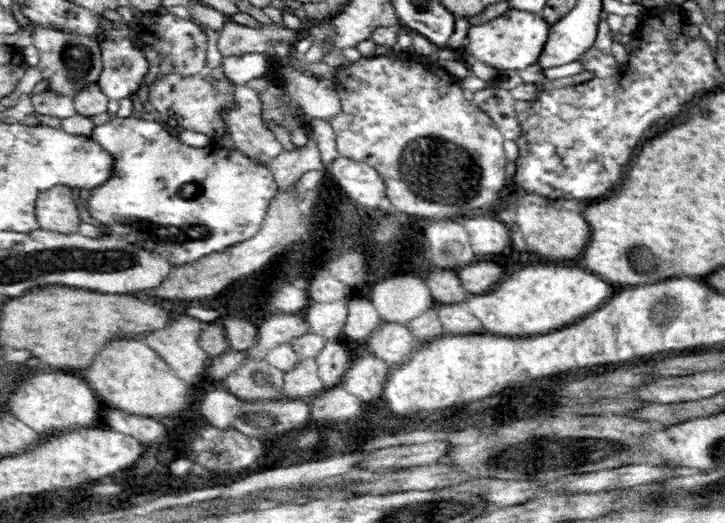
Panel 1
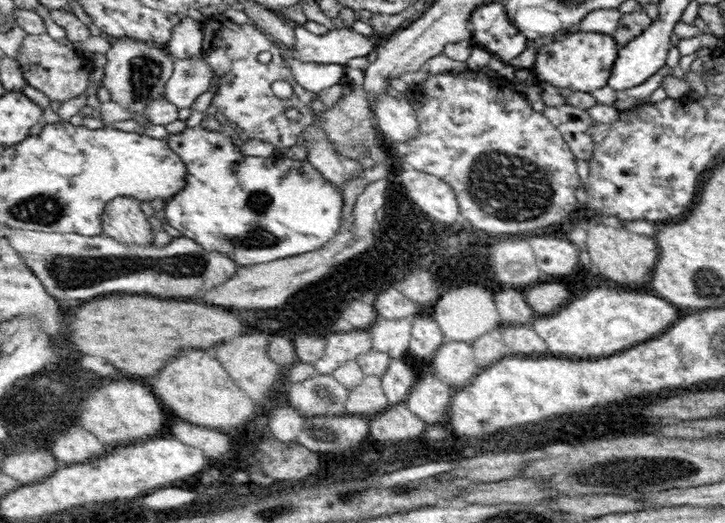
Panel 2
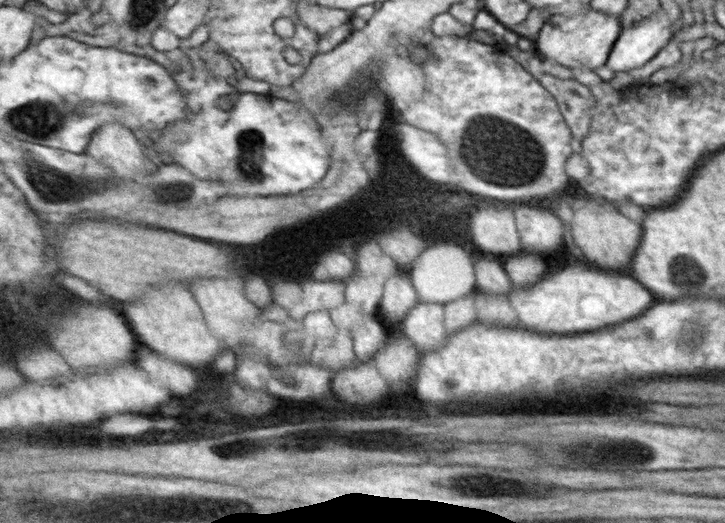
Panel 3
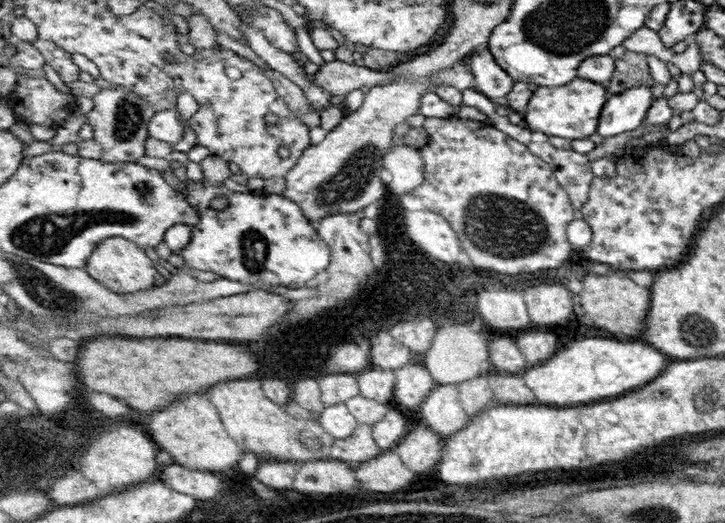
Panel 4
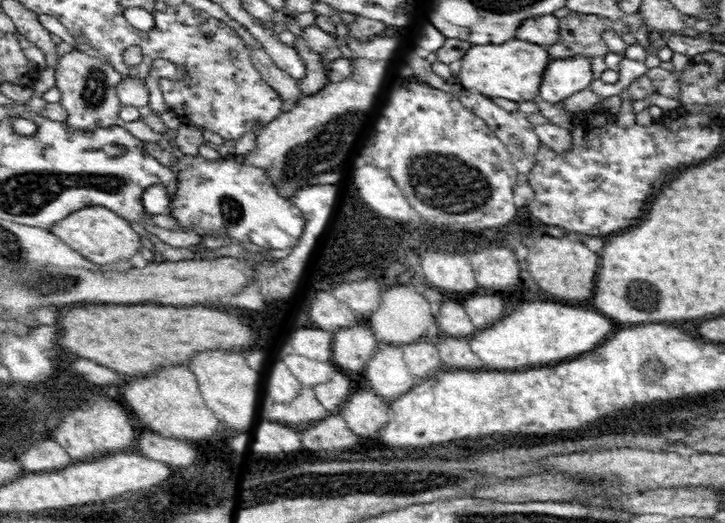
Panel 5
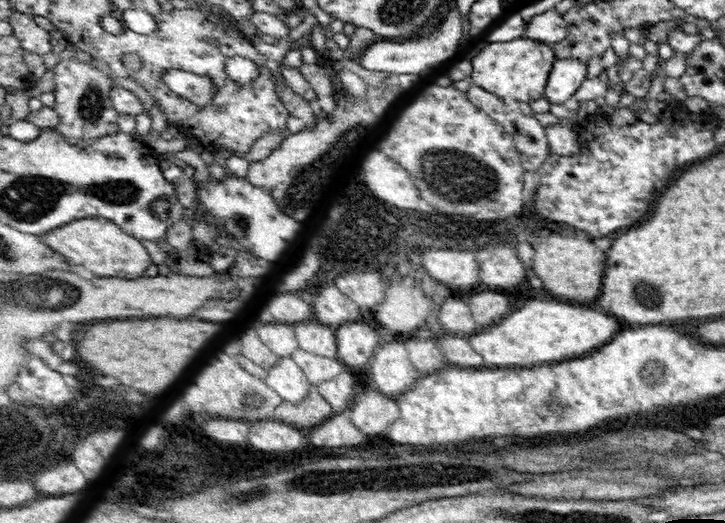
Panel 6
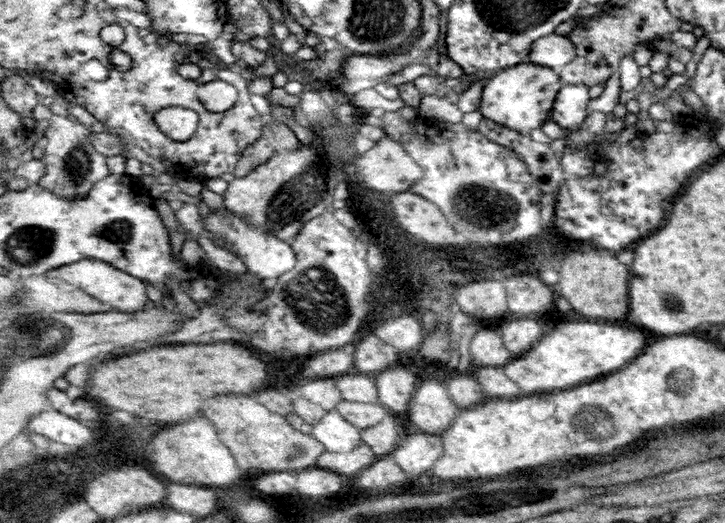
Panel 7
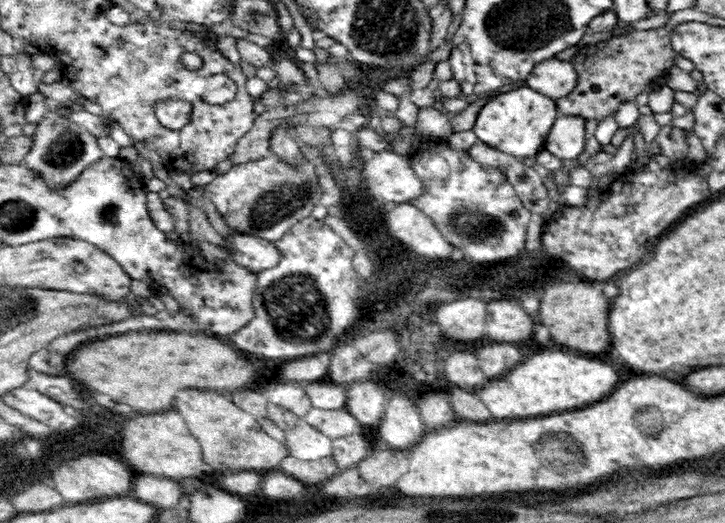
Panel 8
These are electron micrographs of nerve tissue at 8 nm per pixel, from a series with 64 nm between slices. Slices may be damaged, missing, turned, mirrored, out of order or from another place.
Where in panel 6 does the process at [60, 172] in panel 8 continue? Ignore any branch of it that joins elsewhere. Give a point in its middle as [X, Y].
[83, 93]

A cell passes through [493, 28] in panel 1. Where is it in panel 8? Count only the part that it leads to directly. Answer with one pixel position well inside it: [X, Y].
[518, 123]

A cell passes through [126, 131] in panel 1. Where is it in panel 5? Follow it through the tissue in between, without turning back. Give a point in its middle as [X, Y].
[228, 197]

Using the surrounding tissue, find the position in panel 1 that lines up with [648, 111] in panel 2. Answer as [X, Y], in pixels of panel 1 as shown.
[578, 92]

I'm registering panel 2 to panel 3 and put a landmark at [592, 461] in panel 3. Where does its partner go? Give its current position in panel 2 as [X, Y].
[636, 484]

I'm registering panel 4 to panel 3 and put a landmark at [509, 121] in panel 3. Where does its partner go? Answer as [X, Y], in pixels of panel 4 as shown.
[506, 194]

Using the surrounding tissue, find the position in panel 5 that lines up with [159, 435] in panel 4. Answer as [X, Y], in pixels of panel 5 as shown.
[131, 398]

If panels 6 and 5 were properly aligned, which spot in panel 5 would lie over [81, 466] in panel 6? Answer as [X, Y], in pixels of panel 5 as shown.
[68, 449]

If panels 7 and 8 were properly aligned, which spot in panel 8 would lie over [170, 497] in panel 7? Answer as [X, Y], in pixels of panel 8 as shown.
[130, 483]

